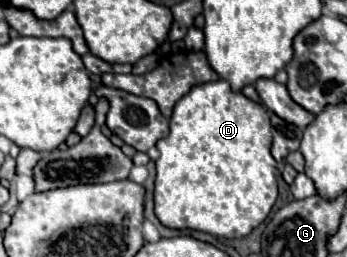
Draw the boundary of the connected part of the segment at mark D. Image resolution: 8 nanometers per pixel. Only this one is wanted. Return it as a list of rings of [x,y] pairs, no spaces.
[[[226,80],[192,86],[174,106],[170,134],[158,140],[160,158],[155,161],[158,176],[154,183],[154,212],[158,220],[176,230],[200,230],[212,236],[242,238],[260,226],[278,198],[276,160],[272,158],[272,125],[266,108],[260,102],[234,92]]]

